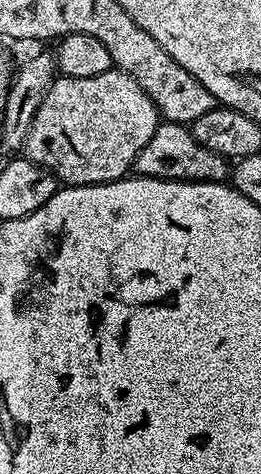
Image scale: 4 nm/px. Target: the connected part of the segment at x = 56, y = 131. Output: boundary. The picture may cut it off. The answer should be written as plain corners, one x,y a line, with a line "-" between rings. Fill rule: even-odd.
112,69
97,77
56,78
33,117
25,144
26,158
46,167
60,184
84,187
111,183
134,168
137,153
149,145
161,116
157,105
125,72

